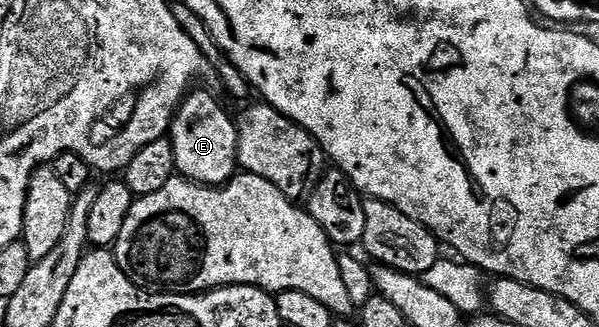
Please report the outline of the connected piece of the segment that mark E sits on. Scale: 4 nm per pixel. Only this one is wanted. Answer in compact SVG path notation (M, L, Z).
M209 93L188 94L173 114L171 140L175 147L177 173L198 185L228 185L239 172L237 163L237 122Z

